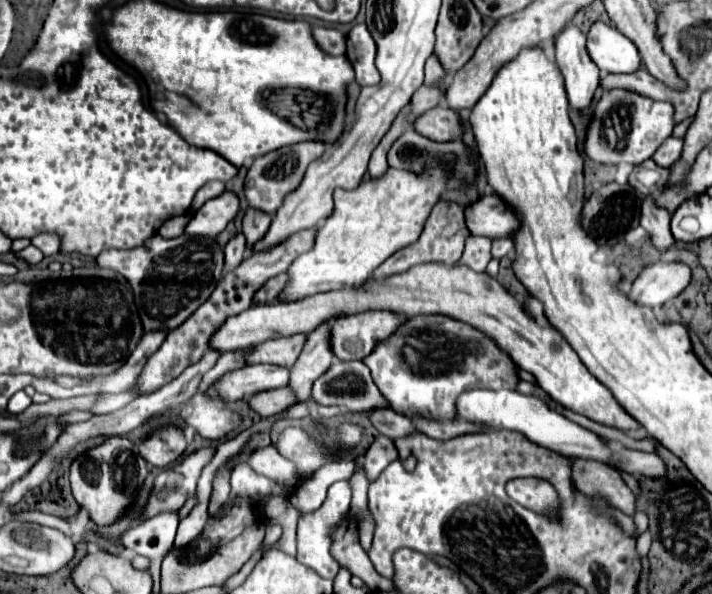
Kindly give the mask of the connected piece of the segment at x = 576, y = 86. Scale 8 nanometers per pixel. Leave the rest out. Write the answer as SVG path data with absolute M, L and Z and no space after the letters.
M565 27L555 41L557 67L565 81L569 107L585 111L599 87L599 69L585 53L585 35L577 27Z

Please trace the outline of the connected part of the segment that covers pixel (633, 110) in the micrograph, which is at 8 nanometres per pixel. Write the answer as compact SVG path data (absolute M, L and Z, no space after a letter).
M611 91L601 97L593 111L585 151L597 163L639 165L641 161L649 159L667 137L671 137L673 127L673 107L669 103L653 101L635 93L629 95L623 91Z

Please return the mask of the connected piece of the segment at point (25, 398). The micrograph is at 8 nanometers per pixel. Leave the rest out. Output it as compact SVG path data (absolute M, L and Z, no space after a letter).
M19 391L19 393L15 393L15 395L9 399L7 409L15 415L15 413L23 413L31 403L33 403L31 397L29 397L25 391Z

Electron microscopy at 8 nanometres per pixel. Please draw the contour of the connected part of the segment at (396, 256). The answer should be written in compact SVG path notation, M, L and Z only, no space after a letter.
M439 201L433 207L421 237L415 243L411 243L411 245L399 249L397 253L393 253L393 257L389 257L389 261L385 261L385 265L381 265L377 271L373 271L373 277L389 277L389 275L395 275L395 273L403 273L405 269L409 269L417 263L427 263L427 261L441 261L441 263L447 263L447 265L455 265L463 255L463 243L465 243L467 237L469 237L469 229L465 225L463 207L459 207L453 201Z

